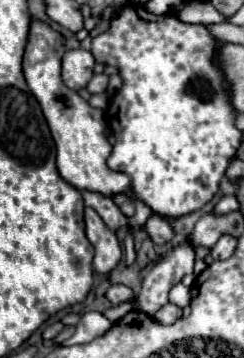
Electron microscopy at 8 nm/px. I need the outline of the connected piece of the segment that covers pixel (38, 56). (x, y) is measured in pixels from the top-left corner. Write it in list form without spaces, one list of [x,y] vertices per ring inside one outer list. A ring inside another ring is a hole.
[[[33,19],[29,27],[29,39],[23,55],[23,73],[27,85],[35,99],[39,101],[43,115],[47,119],[51,137],[57,147],[57,169],[61,177],[77,187],[79,191],[99,191],[107,197],[123,191],[129,191],[129,177],[115,173],[107,167],[107,157],[111,155],[111,145],[105,139],[105,113],[101,109],[89,107],[89,103],[79,97],[77,91],[71,91],[61,81],[61,59],[65,55],[65,39],[61,33],[51,29],[47,23]]]

